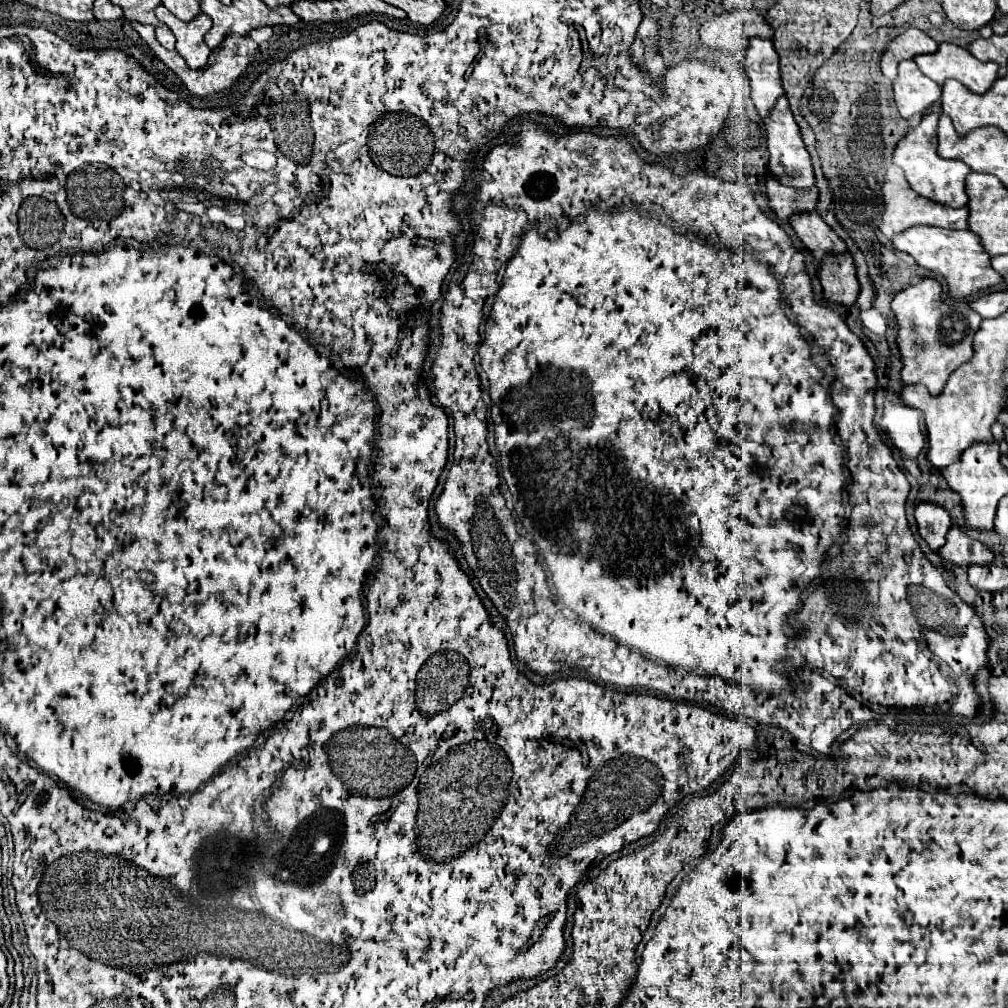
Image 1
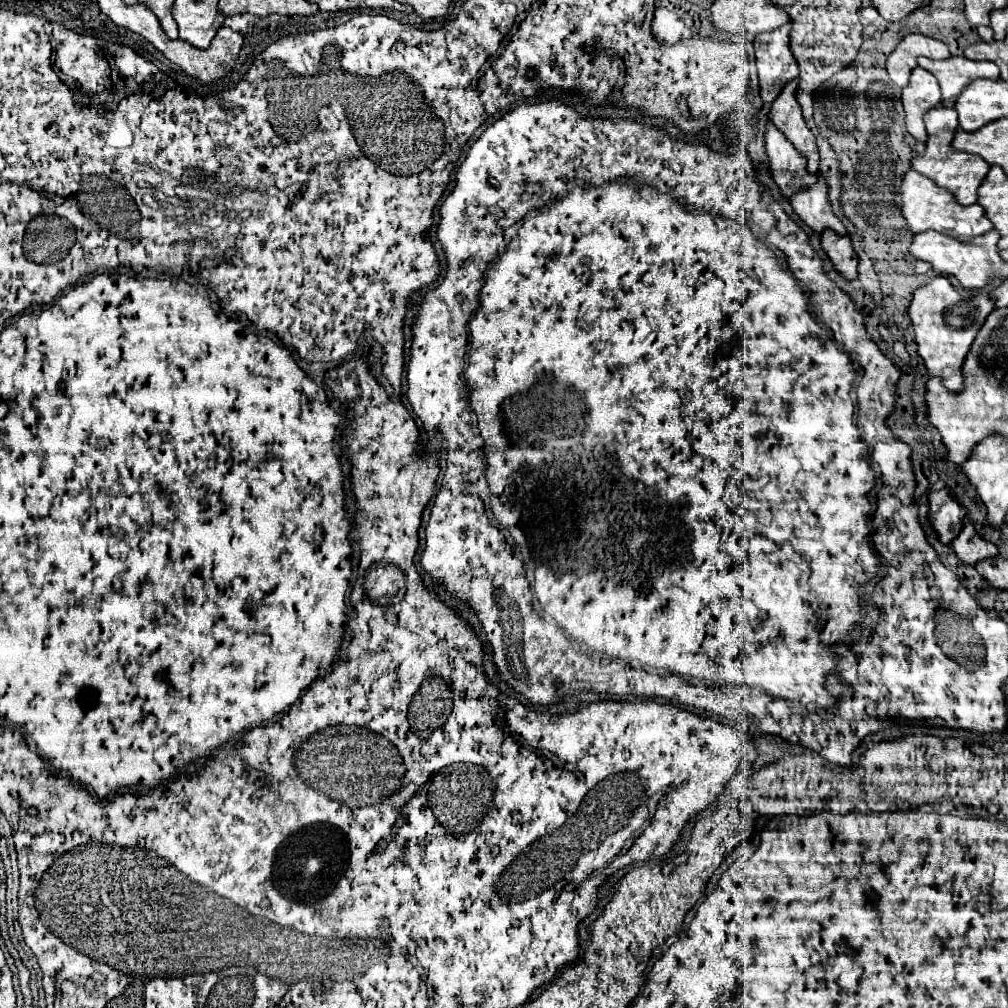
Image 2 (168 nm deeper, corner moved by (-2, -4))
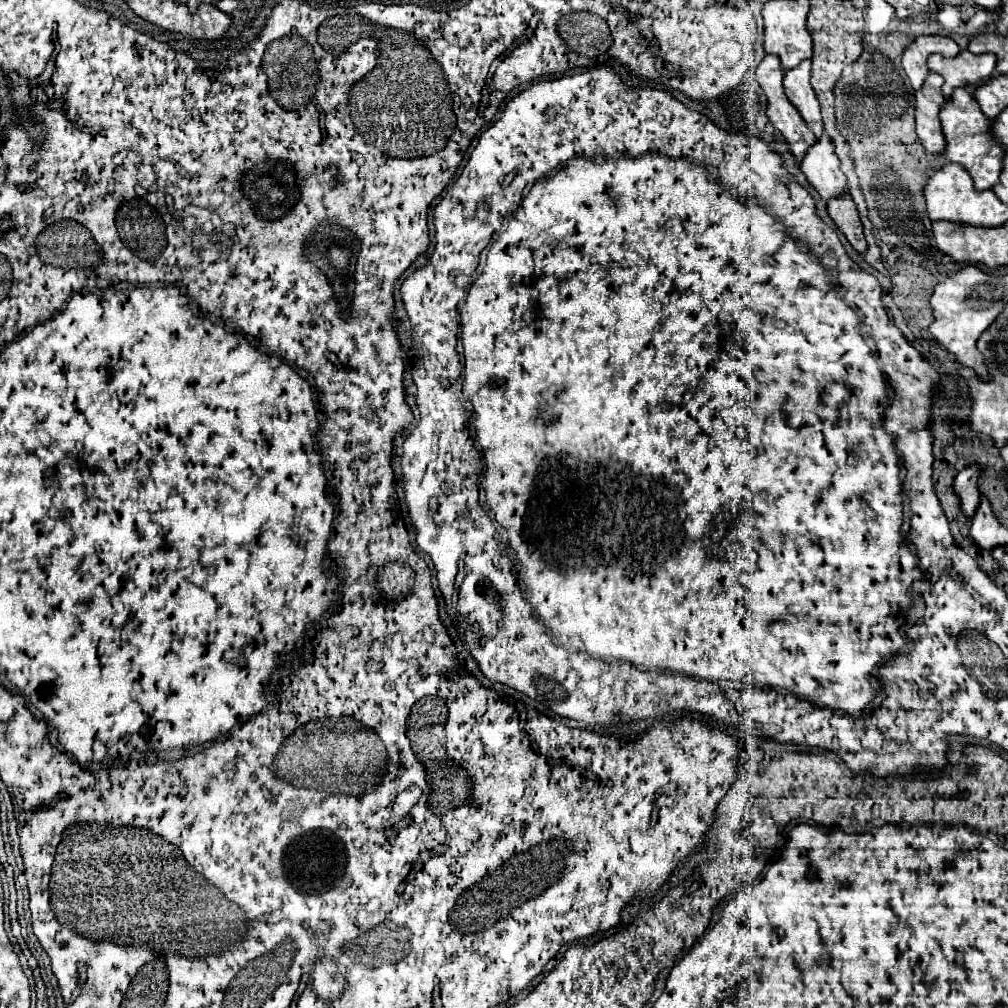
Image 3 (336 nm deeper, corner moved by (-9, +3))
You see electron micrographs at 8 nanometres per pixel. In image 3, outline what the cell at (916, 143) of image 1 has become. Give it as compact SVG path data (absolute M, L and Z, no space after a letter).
M957 88L953 92L951 100L947 100L941 106L939 120L941 120L943 136L945 136L945 142L947 142L941 156L947 162L961 164L969 172L975 188L989 190L999 180L1003 148L999 148L999 144L995 144L991 140L991 136L989 136L989 122L991 120L987 120L983 116L983 112L979 112L979 104L975 104L975 98L971 96L971 92L965 90L965 88Z

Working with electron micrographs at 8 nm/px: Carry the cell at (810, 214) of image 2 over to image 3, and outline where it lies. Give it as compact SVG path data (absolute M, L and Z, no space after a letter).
M823 134L815 142L815 146L811 146L811 152L805 154L801 162L801 170L809 180L809 184L819 192L819 196L825 202L829 198L847 194L847 178L839 168L839 158L827 134Z

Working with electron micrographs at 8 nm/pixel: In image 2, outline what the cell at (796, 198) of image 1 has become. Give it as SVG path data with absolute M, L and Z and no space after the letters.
M770 121L766 125L766 153L770 159L770 173L786 197L816 181L806 169L804 155L800 155Z

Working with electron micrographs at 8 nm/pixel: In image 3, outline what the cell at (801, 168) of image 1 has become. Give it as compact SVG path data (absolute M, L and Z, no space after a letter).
M803 60L803 64L799 64L797 68L787 70L783 78L783 86L785 86L787 98L797 108L805 124L813 130L817 138L821 138L823 120L819 112L819 102L815 100L815 92L809 84L809 78L811 78L811 60Z

